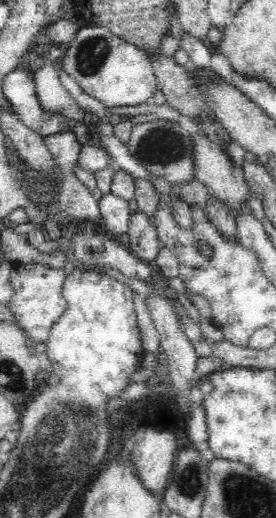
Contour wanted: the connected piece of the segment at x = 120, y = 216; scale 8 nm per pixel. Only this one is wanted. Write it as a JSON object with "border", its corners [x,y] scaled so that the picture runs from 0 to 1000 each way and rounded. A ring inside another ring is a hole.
{"border":[[[384,375],[355,388],[366,409],[366,436],[384,448],[428,458],[446,448],[464,448],[471,421],[467,388],[431,382],[413,375]]]}

